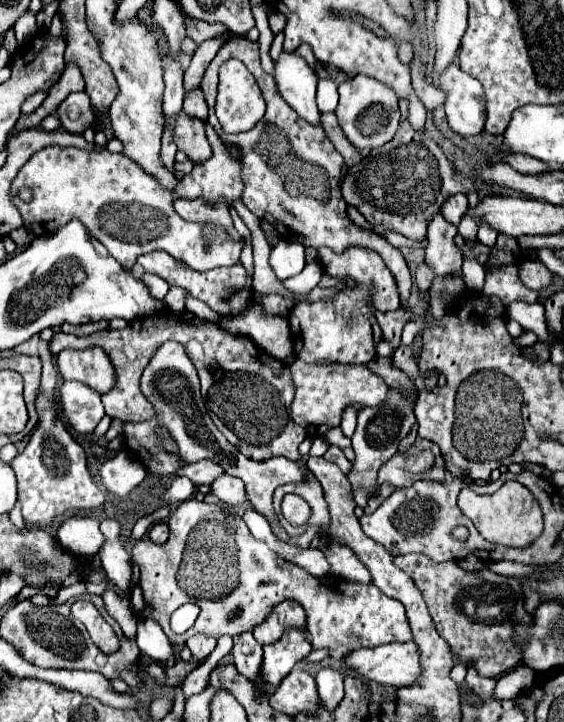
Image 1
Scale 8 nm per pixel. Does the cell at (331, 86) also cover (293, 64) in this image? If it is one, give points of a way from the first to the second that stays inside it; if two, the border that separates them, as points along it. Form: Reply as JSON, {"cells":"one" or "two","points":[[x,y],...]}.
{"cells":"two","points":[[320,78],[316,88],[316,104],[319,108],[319,111],[322,114]]}

